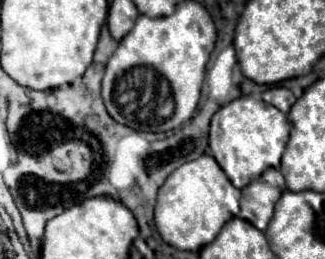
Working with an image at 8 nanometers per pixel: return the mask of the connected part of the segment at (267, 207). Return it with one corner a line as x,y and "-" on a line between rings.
269,168
260,178
243,189
239,217
255,225
259,231
265,231
273,217
273,207
285,191
285,180
275,168

